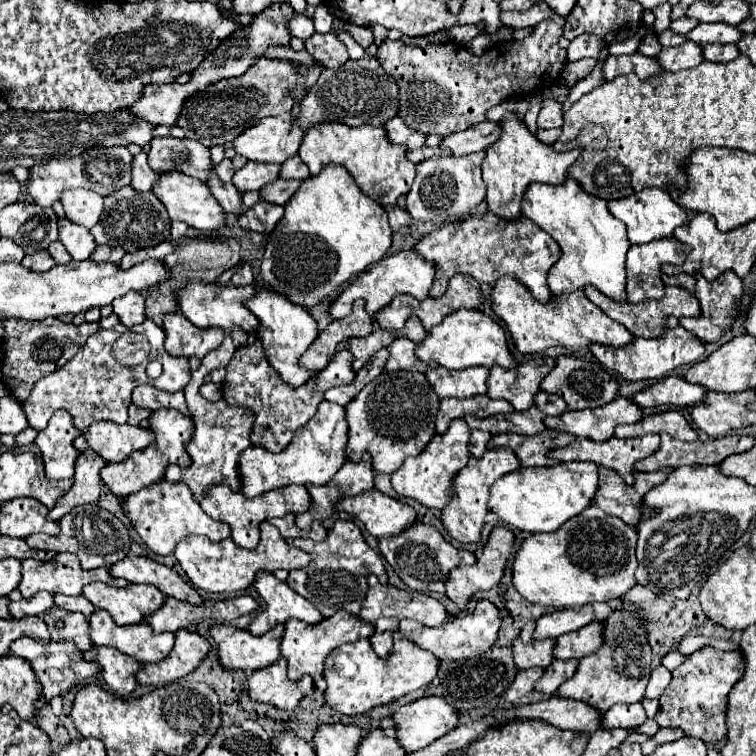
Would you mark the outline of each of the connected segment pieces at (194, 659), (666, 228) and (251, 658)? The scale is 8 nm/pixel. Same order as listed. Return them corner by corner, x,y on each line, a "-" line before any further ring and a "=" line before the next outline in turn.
178,629
172,653
164,657
164,661
142,665
142,669
138,669
136,673
136,681
152,687
162,687
166,683
172,683
192,673
208,651
210,651
210,643
202,635
198,635
196,631
=
658,187
642,189
640,193
634,193
632,197
608,201
608,211
626,225
628,239
636,245
648,243
648,241
654,241
660,237
672,237
674,229
688,221
686,211
678,203
674,203
672,197
664,189
658,189
=
284,623
256,637
232,625
212,625
210,635
218,645
218,659
226,669
256,671
272,665
280,657

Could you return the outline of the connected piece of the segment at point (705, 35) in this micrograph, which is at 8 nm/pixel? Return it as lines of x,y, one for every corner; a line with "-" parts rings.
700,23
692,31
686,33
688,41
694,41
698,45
706,43
738,43
742,33
726,23

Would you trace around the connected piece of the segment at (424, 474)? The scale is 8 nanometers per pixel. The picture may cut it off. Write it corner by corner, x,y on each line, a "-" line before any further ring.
464,419
452,421
446,433
434,435
432,441
424,447
424,451
416,457
404,459
402,467
392,473
392,487
398,495
410,497
420,501
422,505
430,509
442,509
448,503
450,495
450,483
454,475
468,463
470,453
468,453
468,439
470,439
470,429

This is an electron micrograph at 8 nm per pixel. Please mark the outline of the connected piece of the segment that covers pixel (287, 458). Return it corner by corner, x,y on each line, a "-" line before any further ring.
322,401
310,423
306,423
296,431
292,443
284,451
272,453
260,445
252,445
240,455
238,461
238,469
242,477
240,493
244,497
256,497
260,493
294,483
326,485
346,463
346,453
344,453
346,441
348,441
348,423
344,417
344,407
330,401

